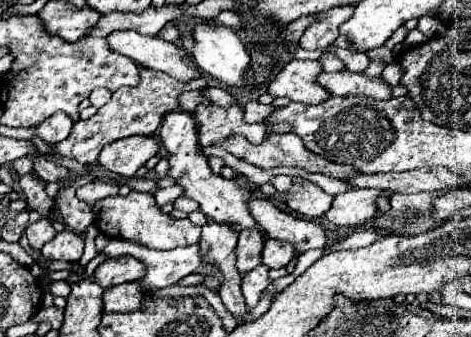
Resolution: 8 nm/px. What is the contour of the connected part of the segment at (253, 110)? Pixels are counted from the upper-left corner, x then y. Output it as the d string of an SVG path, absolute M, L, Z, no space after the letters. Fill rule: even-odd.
M247 102L243 104L243 110L245 110L245 120L247 122L263 122L271 112L273 112L273 106L263 106L261 102Z

